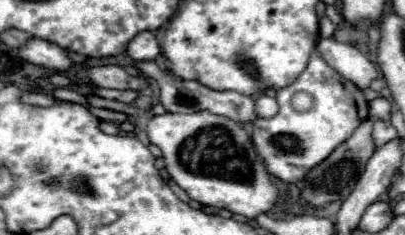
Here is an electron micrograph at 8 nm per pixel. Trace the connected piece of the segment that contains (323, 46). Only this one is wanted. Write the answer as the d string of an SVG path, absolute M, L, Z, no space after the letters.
M329 37L319 39L317 51L325 59L325 63L329 63L329 67L333 67L341 77L355 83L359 89L369 87L371 81L379 77L375 65L369 63L367 57L353 45L339 43L333 37Z

